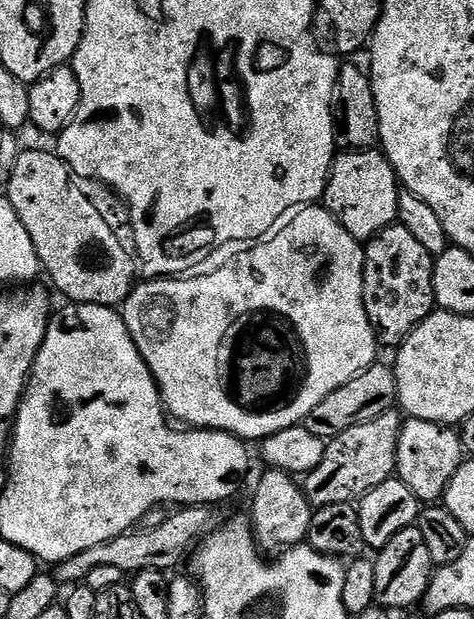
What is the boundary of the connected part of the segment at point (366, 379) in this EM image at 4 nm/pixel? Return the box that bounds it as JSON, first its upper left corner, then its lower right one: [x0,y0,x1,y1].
[304,362,398,441]

